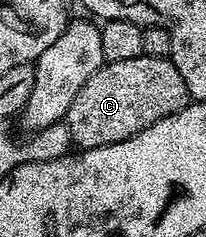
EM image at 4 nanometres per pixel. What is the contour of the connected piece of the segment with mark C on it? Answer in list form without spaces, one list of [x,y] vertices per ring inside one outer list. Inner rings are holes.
[[[142,55],[130,62],[114,62],[113,64],[105,62],[98,71],[90,74],[86,86],[82,86],[82,90],[78,90],[78,98],[74,98],[74,102],[70,102],[66,123],[72,135],[72,143],[77,149],[110,146],[146,130],[162,117],[182,110],[189,100],[186,82],[182,82],[182,74],[178,74],[171,59],[163,60]]]

